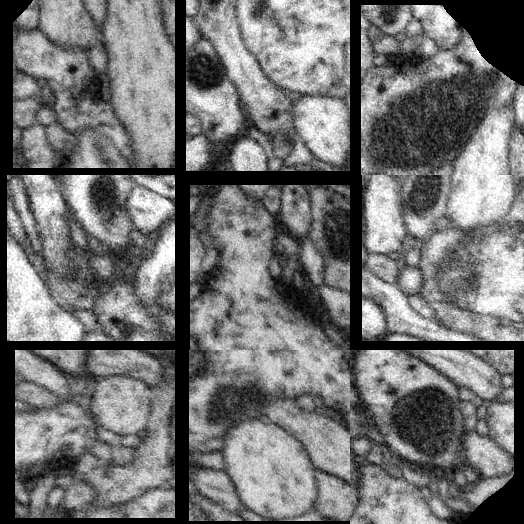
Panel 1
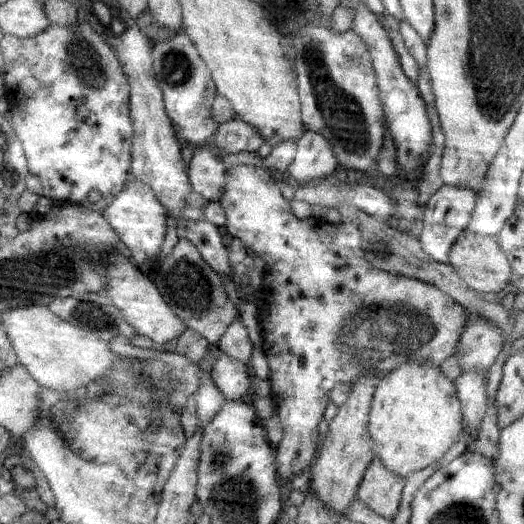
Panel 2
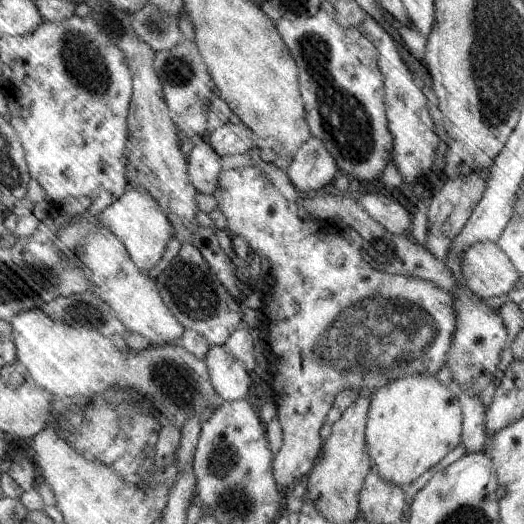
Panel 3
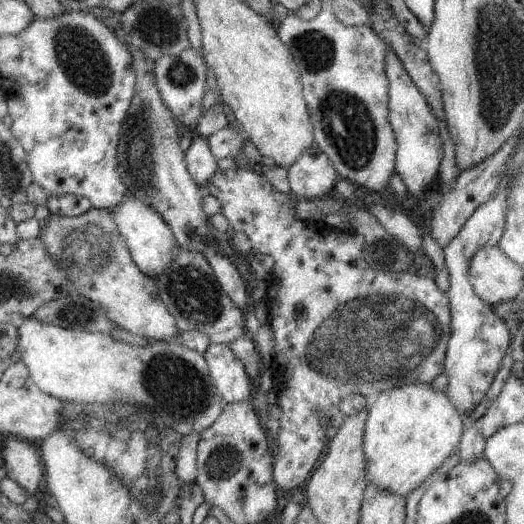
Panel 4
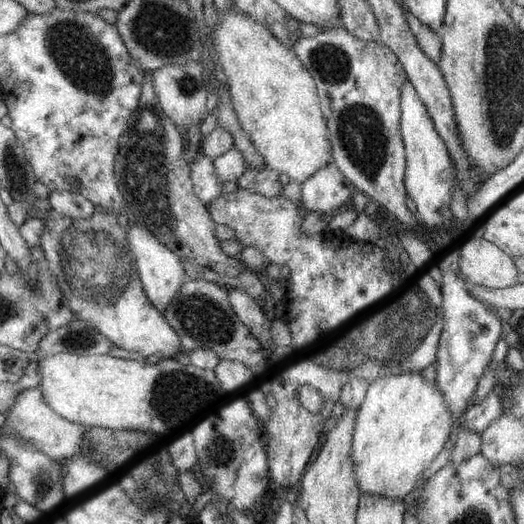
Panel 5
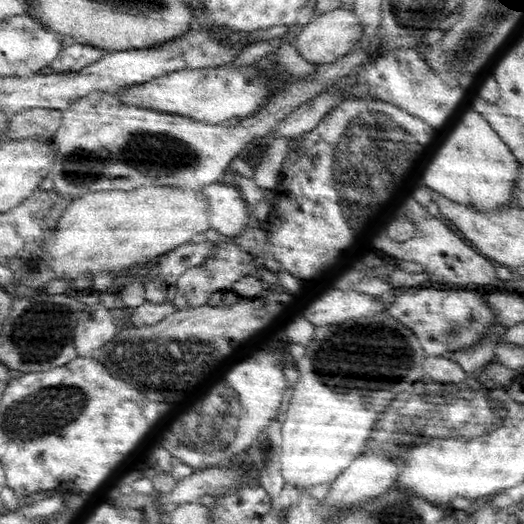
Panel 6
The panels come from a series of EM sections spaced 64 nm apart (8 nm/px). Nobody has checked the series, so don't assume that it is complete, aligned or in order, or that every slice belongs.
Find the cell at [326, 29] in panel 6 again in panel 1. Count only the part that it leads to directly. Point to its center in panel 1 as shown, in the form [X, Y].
[119, 405]

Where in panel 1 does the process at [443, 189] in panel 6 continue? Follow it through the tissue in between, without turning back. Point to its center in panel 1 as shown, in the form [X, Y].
[269, 470]

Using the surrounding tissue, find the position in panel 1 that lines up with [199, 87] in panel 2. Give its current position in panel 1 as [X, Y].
[196, 100]

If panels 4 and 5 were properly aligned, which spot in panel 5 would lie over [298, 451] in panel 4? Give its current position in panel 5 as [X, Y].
[291, 441]

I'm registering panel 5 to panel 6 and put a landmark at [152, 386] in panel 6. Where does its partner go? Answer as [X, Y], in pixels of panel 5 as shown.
[127, 166]

